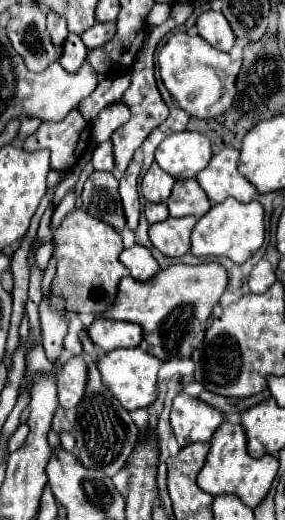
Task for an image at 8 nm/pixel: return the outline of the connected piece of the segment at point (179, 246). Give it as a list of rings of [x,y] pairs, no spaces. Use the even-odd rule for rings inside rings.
[[[168,217],[168,221],[150,225],[150,241],[168,257],[182,257],[190,251],[190,233],[196,225],[194,217]]]

